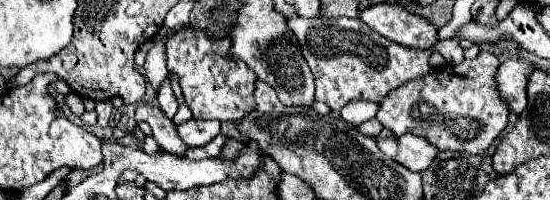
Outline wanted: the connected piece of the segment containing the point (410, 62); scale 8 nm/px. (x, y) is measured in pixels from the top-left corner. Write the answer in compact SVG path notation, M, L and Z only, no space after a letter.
M290 17L286 25L300 43L302 55L314 75L316 91L314 99L326 103L332 111L340 111L352 99L364 99L380 103L396 87L426 75L430 71L428 59L432 53L442 53L449 63L461 64L464 61L464 50L458 41L445 39L436 43L432 49L408 49L396 45L380 35L376 35L366 23L350 17L318 17L302 19Z

